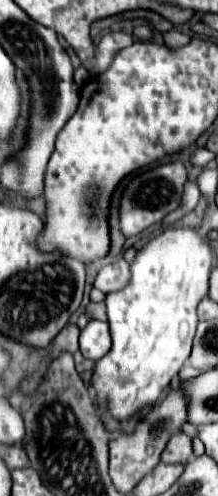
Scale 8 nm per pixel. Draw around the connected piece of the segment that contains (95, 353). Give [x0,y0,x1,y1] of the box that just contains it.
[79,320,111,362]

